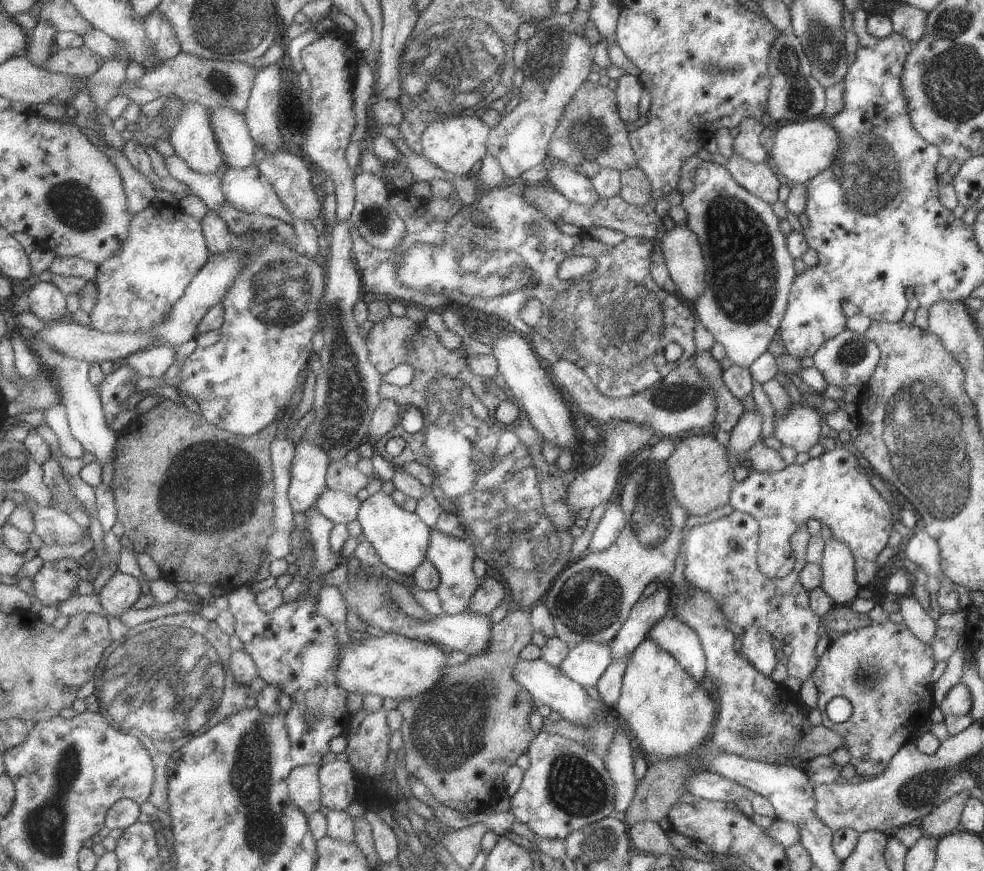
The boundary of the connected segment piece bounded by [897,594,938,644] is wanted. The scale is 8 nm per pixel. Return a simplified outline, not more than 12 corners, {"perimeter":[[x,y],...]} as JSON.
{"perimeter":[[912,594],[900,596],[900,613],[916,638],[932,643],[937,622]]}

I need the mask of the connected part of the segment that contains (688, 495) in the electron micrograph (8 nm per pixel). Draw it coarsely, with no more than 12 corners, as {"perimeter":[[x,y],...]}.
{"perimeter":[[714,436],[682,438],[665,461],[688,516],[729,503],[736,481]]}

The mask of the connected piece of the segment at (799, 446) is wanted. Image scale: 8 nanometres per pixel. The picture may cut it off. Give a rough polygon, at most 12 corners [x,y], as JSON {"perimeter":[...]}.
{"perimeter":[[794,404],[774,418],[774,435],[797,453],[819,442],[814,407]]}

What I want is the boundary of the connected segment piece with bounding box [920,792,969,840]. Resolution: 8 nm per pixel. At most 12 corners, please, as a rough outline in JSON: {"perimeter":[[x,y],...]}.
{"perimeter":[[960,792],[921,820],[928,837],[959,830],[968,798]]}

